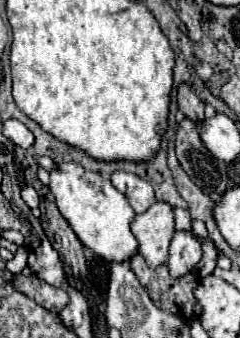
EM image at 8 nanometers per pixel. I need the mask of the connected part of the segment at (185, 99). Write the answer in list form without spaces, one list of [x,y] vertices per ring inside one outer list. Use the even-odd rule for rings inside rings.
[[[187,84],[179,86],[177,104],[179,104],[179,110],[185,114],[185,118],[193,120],[195,124],[199,124],[205,118],[205,104],[195,96],[195,92]]]

